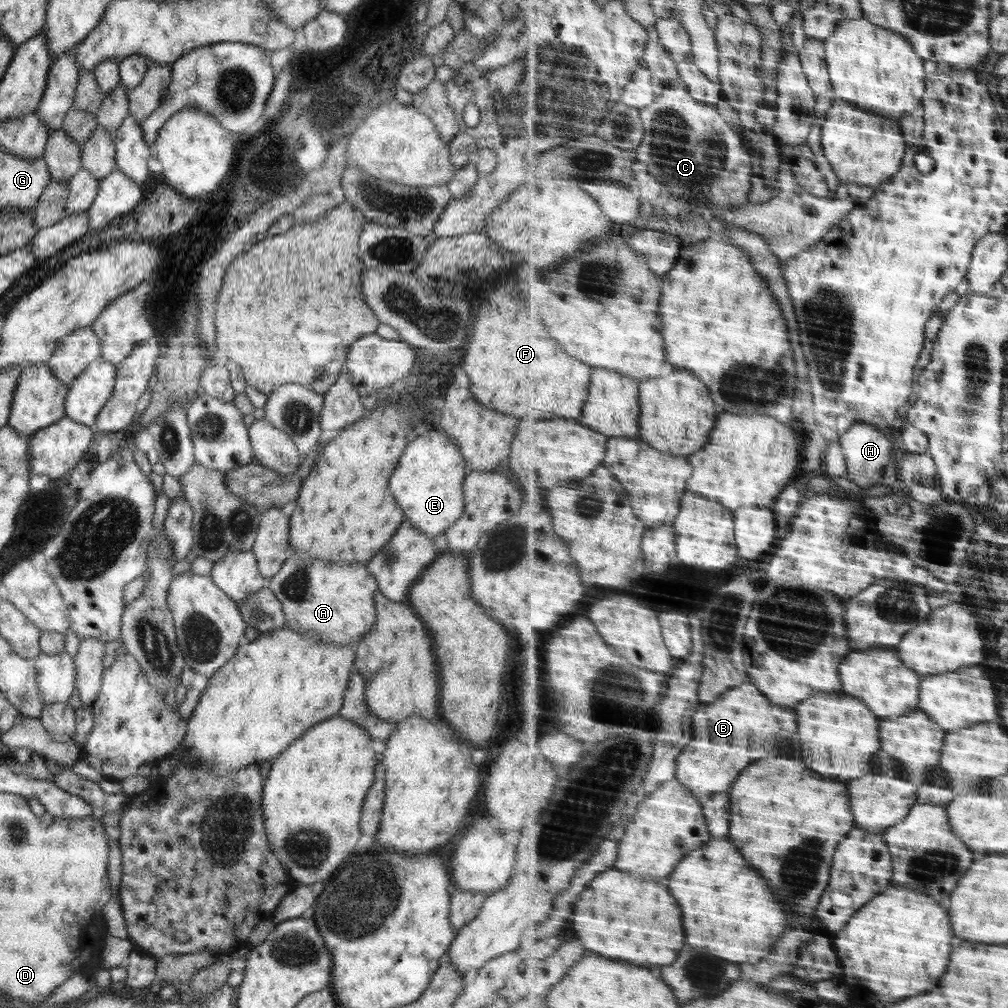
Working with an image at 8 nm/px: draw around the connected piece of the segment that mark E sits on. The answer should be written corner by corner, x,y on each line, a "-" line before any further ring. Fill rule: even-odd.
430,427
428,431
411,437
404,454
398,458
388,489
404,511
406,521
430,537
444,533
464,512
464,478
466,461
452,438

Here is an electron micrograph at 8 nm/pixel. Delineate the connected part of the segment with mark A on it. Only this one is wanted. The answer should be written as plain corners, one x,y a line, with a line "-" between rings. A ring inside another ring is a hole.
293,553
276,576
269,579
267,586
282,603
286,619
284,627
298,633
310,633
326,643
358,642
376,620
374,593
378,590
378,581
368,571
366,563
332,564
320,557

